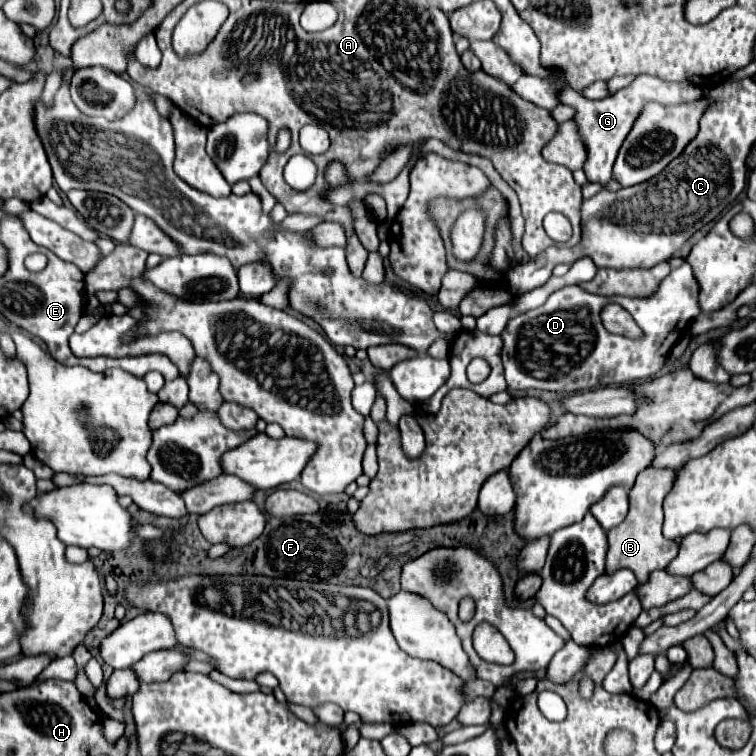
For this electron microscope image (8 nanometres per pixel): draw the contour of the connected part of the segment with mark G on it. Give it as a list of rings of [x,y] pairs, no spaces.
[[[637,76],[629,86],[621,88],[617,94],[609,96],[607,100],[589,100],[585,96],[577,94],[569,86],[565,86],[559,92],[561,102],[569,104],[577,110],[575,122],[579,124],[581,136],[585,136],[585,144],[589,148],[589,156],[587,156],[583,170],[585,170],[589,182],[597,182],[597,184],[609,184],[613,180],[611,168],[613,168],[617,150],[623,144],[625,136],[629,134],[629,128],[633,126],[633,120],[637,118],[637,112],[641,112],[641,104],[645,104],[645,100],[655,100],[655,102],[663,102],[663,104],[679,104],[679,102],[695,102],[701,96],[703,96],[703,90],[695,84],[689,84],[689,82],[665,84],[653,76]]]

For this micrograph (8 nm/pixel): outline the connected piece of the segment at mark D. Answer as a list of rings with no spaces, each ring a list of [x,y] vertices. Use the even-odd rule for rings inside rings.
[[[683,262],[677,270],[671,270],[671,274],[659,284],[659,288],[647,296],[647,298],[627,298],[627,296],[599,296],[591,294],[579,286],[563,286],[561,290],[553,292],[547,302],[535,310],[529,310],[513,320],[509,320],[507,328],[503,330],[503,366],[505,366],[505,380],[511,390],[549,390],[557,394],[577,394],[587,392],[593,388],[605,388],[605,386],[621,386],[621,384],[635,384],[641,380],[647,380],[655,376],[665,360],[671,348],[677,344],[677,340],[689,330],[691,322],[699,316],[699,304],[697,304],[697,280],[693,280],[693,270],[687,262]],[[605,304],[621,304],[637,326],[643,330],[641,338],[625,338],[619,334],[611,334],[603,328],[599,312]]]

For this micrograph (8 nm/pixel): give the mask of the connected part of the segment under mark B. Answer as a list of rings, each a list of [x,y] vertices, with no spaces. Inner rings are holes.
[[[645,468],[639,472],[635,486],[629,490],[629,514],[627,518],[613,530],[607,532],[609,552],[607,552],[607,570],[615,572],[617,568],[629,568],[635,572],[639,584],[649,582],[649,574],[653,570],[665,570],[667,564],[677,556],[679,544],[675,540],[667,540],[661,534],[663,524],[663,498],[673,488],[679,470],[675,468]]]

